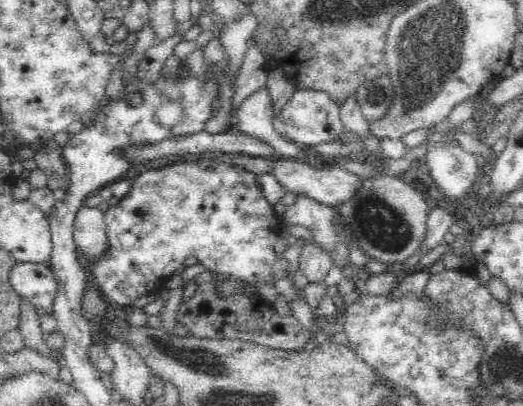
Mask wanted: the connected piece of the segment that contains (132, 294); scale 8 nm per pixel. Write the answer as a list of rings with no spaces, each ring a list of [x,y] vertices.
[[[215,155],[212,159],[186,161],[186,163],[178,163],[178,165],[164,167],[164,169],[150,169],[140,173],[140,175],[135,175],[132,178],[132,182],[133,184],[128,195],[125,195],[116,206],[111,207],[103,213],[107,231],[106,238],[108,238],[108,249],[104,251],[104,255],[96,259],[95,257],[85,257],[79,251],[80,261],[84,263],[86,270],[88,270],[89,281],[96,284],[102,290],[104,300],[108,300],[114,305],[128,305],[132,304],[141,295],[156,295],[163,287],[165,279],[173,275],[174,271],[183,265],[186,258],[192,255],[198,259],[199,263],[202,263],[206,267],[207,271],[218,273],[220,276],[228,279],[238,280],[243,284],[250,283],[254,287],[257,287],[259,284],[274,286],[277,280],[286,277],[288,262],[281,256],[278,257],[274,250],[276,237],[282,232],[282,219],[272,210],[271,204],[262,195],[262,190],[260,190],[258,183],[256,183],[256,175],[254,173],[249,173],[238,167],[226,164],[226,162],[222,161],[221,155]]]

